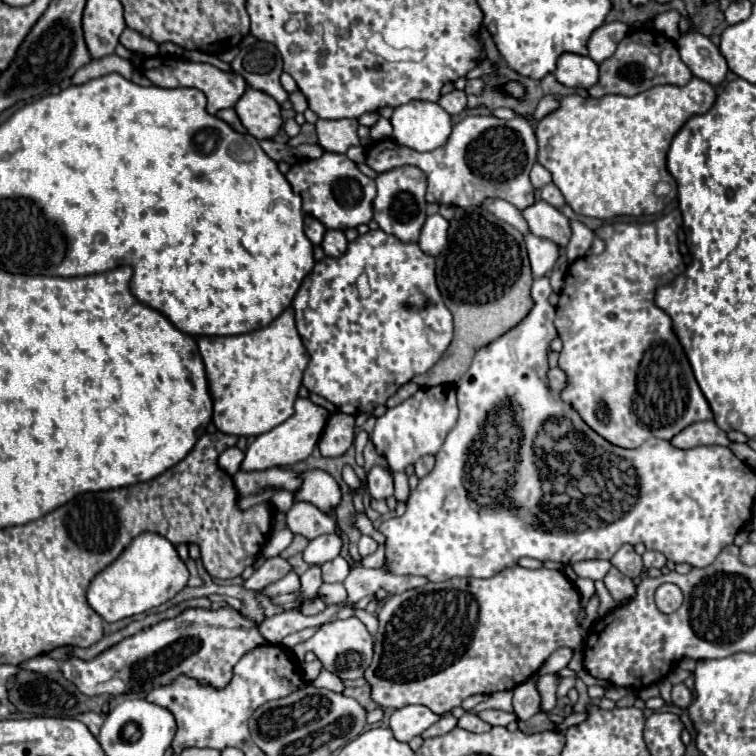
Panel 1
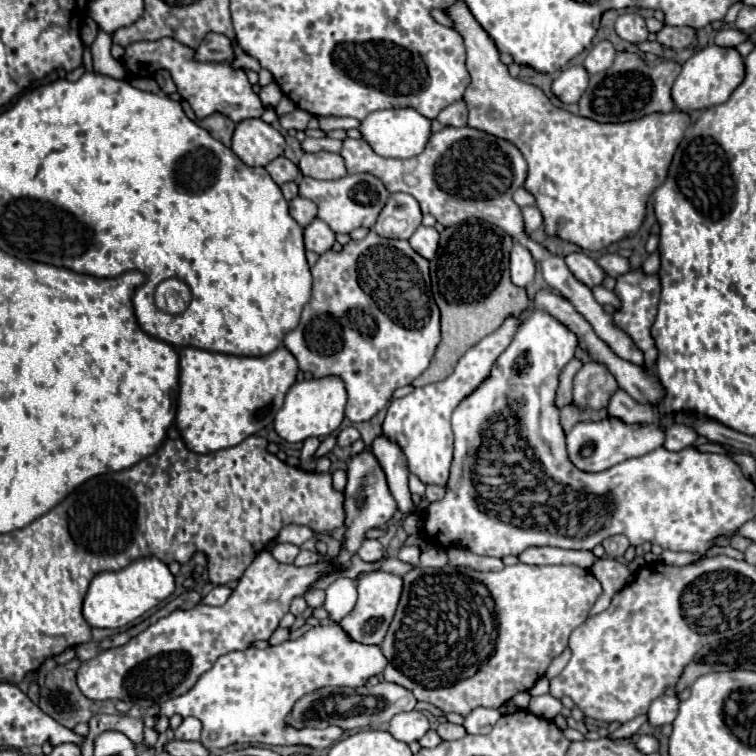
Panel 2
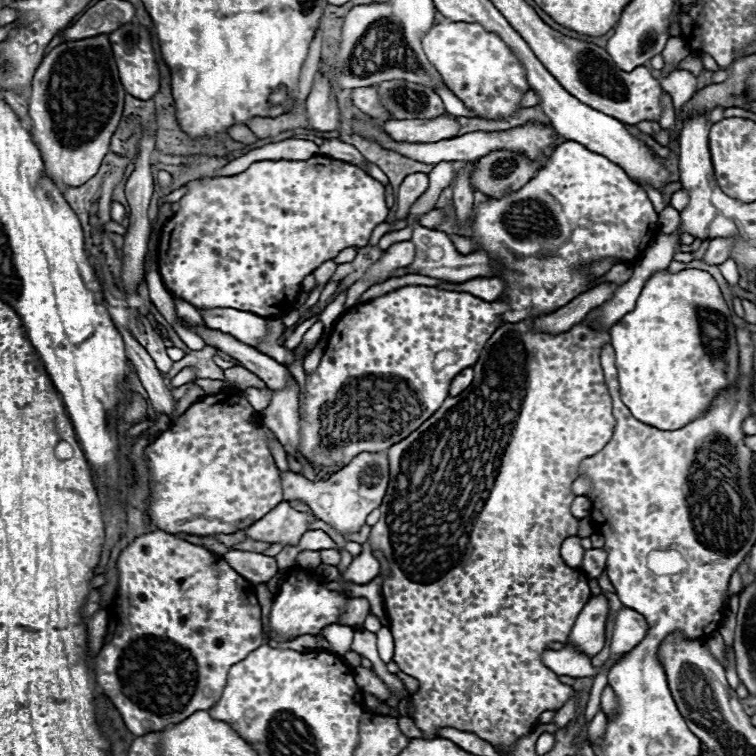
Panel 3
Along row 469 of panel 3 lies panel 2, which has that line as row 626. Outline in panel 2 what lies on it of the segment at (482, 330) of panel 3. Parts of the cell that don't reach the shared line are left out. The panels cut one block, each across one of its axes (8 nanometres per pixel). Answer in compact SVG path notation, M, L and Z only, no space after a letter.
M338 624L314 626L298 640L286 640L262 650L234 650L220 656L186 694L166 700L160 706L160 712L168 718L172 714L182 714L184 718L196 716L202 722L202 744L208 750L226 748L230 744L304 744L322 750L332 746L344 730L340 726L328 726L324 730L298 730L290 726L286 718L292 714L294 704L304 694L324 686L364 686L368 678L380 674L386 664L388 660L378 644L368 646L356 642Z

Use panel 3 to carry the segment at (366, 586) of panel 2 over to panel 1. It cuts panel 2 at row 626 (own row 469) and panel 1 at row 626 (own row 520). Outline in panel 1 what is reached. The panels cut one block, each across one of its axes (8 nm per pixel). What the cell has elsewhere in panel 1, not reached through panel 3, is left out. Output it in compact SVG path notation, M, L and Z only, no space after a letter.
M358 618L348 620L332 620L324 624L308 642L306 648L316 654L316 658L322 662L324 670L330 670L342 680L356 680L364 676L364 670L372 662L372 636L366 630L366 626Z

